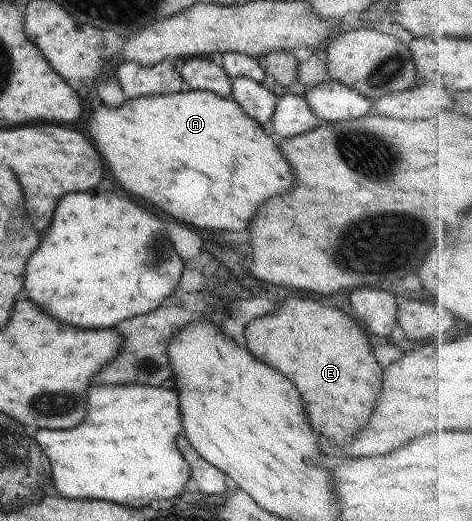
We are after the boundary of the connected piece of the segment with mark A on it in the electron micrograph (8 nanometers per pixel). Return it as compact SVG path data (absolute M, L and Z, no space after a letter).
M190 90L189 92L165 94L165 95L149 95L149 97L139 97L139 99L129 99L125 101L121 107L113 109L113 107L105 107L99 105L89 121L87 121L87 131L89 137L93 139L99 155L103 155L103 161L107 165L107 169L111 171L111 175L121 183L121 187L129 193L133 193L135 197L141 199L155 199L155 201L145 201L149 205L153 205L155 209L161 209L165 213L171 213L171 217L183 221L183 223L191 223L195 227L203 227L203 229L231 229L231 231L245 231L249 227L249 219L255 215L257 207L273 197L273 195L281 195L283 191L293 187L293 175L291 175L291 167L287 165L287 161L283 159L279 147L274 141L263 131L263 126L255 123L251 116L248 116L242 107L236 101L228 98L219 97L212 91Z

